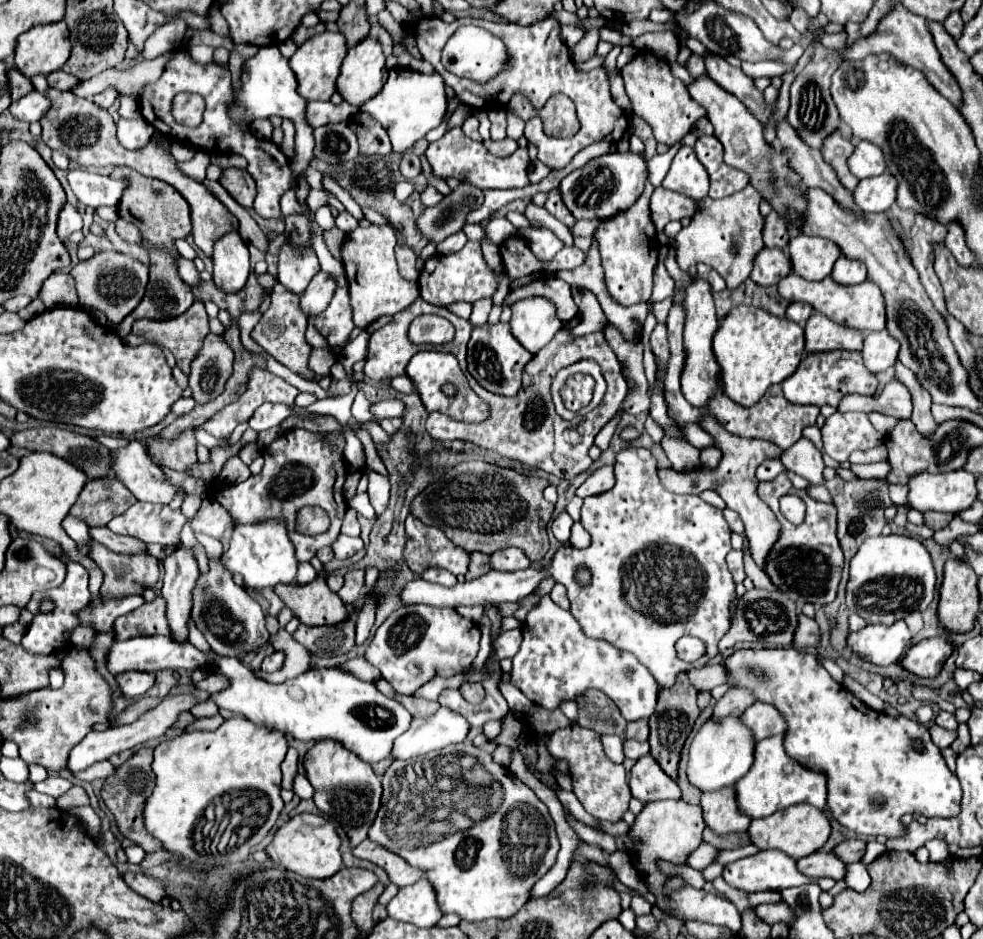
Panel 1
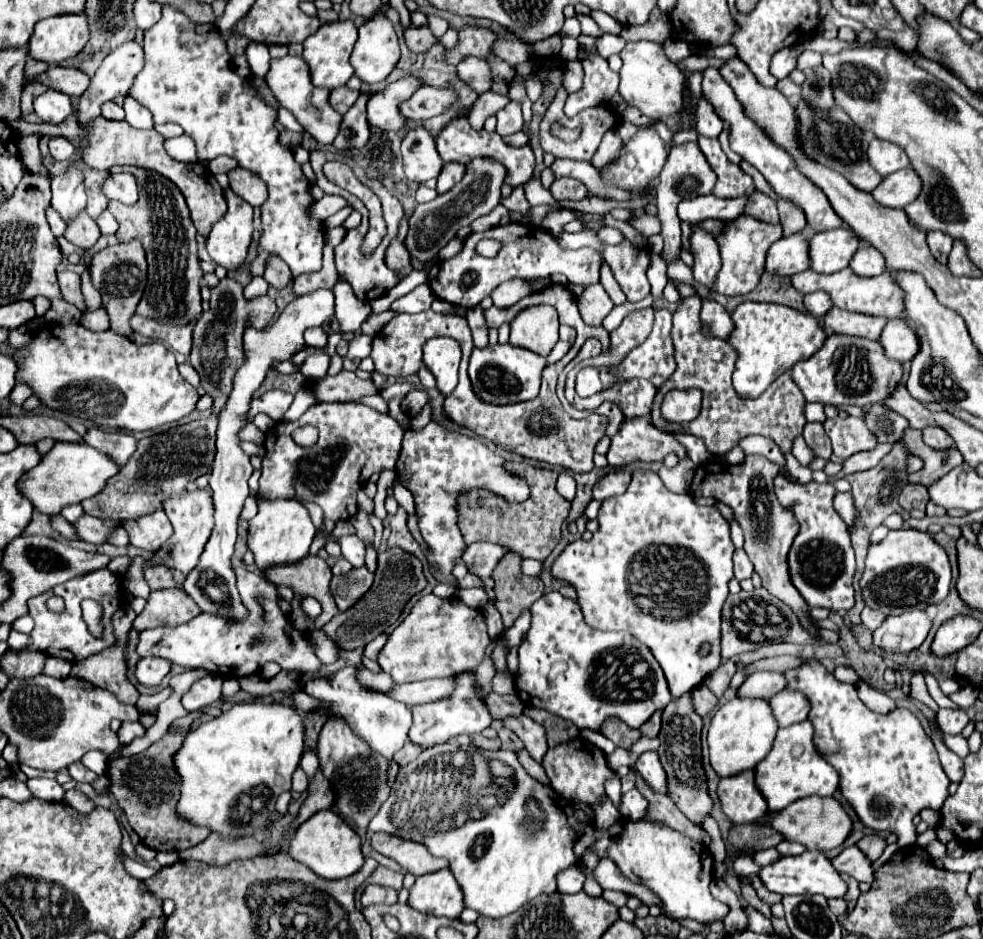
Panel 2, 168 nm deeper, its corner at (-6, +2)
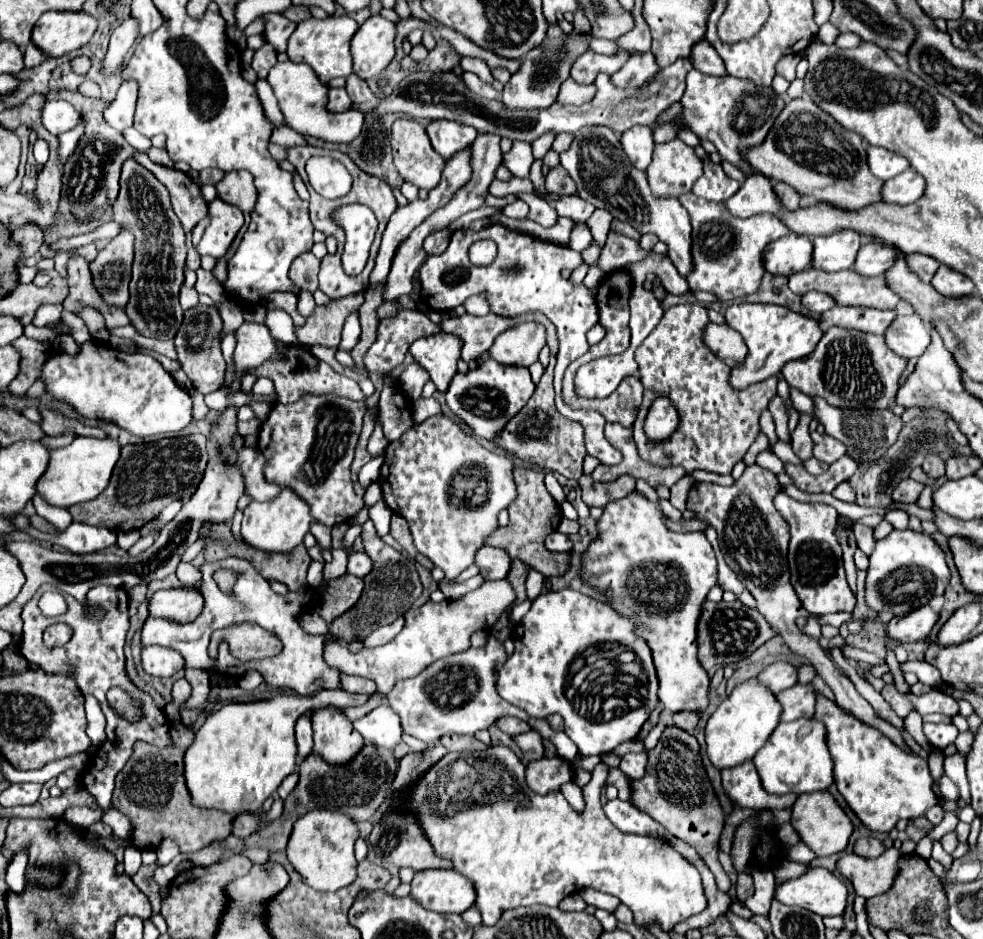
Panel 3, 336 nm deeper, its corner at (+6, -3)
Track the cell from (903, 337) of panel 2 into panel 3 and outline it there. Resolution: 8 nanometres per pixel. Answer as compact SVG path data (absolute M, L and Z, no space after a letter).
M918 314L898 316L886 332L886 344L902 358L918 358L930 344L930 332Z

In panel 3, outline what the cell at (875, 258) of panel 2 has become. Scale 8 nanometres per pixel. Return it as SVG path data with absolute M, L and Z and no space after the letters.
M868 242L858 250L858 258L852 270L856 270L862 276L880 276L892 268L892 264L896 262L896 254L898 250L892 246Z

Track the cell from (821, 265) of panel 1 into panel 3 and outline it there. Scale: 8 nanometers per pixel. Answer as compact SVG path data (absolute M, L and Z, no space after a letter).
M840 230L830 236L814 238L812 266L826 272L838 272L852 268L856 252L860 248L860 234L856 230Z

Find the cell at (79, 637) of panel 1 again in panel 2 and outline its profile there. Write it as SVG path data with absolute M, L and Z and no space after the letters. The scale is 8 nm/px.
M56 443L32 471L20 477L20 483L16 483L16 487L38 513L56 517L66 505L80 503L100 493L106 481L118 471L120 467L114 461L110 461L104 453L96 451L86 443Z

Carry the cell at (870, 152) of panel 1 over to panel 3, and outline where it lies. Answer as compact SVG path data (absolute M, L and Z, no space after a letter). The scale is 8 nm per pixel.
M870 146L868 148L868 166L870 166L870 172L876 178L890 180L896 174L904 172L910 164L908 164L906 158L900 158L892 150L886 150L886 148L880 148L880 146Z

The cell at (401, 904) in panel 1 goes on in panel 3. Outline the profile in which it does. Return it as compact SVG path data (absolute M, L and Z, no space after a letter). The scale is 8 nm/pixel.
M424 870L416 872L412 880L412 896L432 912L462 914L474 906L476 890L472 890L472 880L460 876L456 870Z

